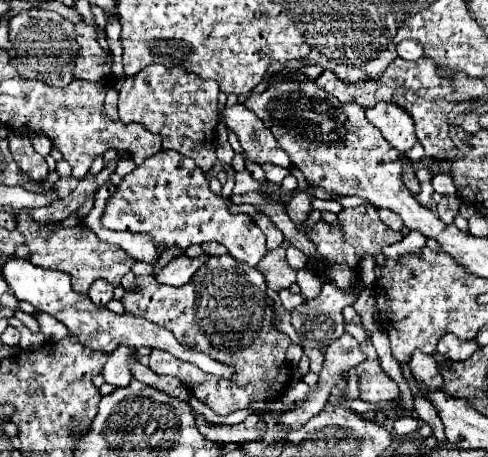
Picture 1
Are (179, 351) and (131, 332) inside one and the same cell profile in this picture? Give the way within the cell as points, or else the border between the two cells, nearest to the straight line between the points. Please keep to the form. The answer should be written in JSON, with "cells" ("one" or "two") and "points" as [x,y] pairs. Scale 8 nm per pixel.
{"cells":"one","points":[[154,343]]}

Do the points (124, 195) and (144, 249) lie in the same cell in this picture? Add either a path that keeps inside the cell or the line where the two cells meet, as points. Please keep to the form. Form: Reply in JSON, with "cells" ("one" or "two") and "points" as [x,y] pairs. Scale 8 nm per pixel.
{"cells":"two","points":[[108,229],[118,232],[144,234],[146,236],[151,237],[152,242],[155,242],[156,245]]}

